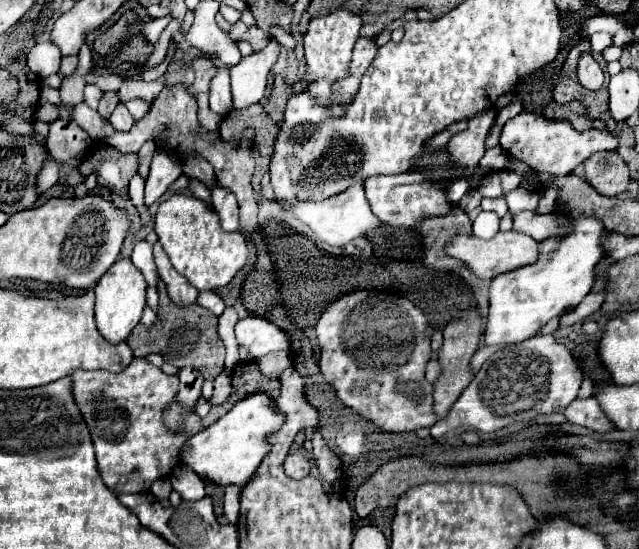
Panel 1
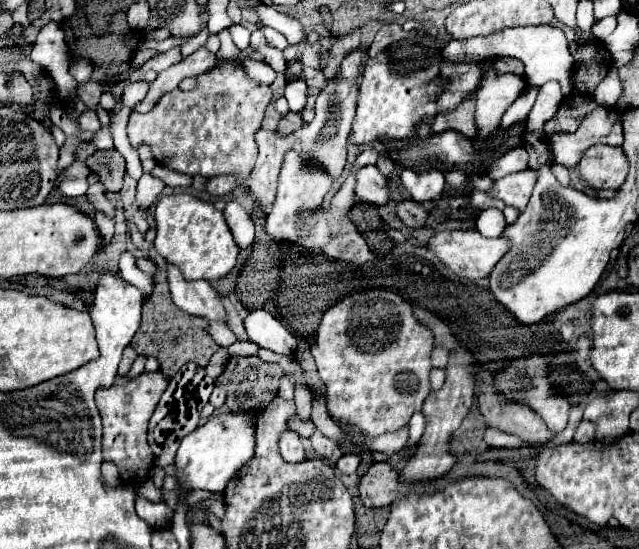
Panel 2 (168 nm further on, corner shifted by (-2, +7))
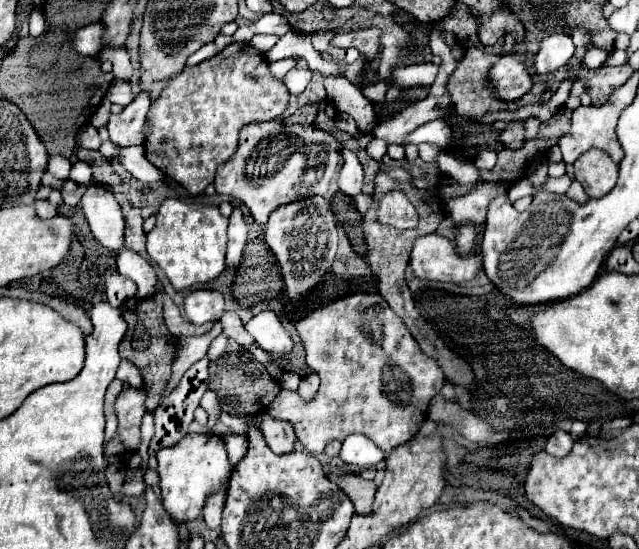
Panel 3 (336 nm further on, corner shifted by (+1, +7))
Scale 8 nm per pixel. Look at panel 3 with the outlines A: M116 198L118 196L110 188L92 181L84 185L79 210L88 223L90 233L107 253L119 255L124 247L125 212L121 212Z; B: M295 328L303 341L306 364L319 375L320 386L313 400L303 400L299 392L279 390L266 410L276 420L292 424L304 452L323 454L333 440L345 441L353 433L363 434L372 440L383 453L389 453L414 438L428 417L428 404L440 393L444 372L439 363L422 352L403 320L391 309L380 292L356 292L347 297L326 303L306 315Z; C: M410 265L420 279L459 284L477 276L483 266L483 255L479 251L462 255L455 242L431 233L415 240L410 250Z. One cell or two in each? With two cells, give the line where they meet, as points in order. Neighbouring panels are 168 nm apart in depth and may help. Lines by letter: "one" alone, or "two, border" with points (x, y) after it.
A: one
B: one
C: one

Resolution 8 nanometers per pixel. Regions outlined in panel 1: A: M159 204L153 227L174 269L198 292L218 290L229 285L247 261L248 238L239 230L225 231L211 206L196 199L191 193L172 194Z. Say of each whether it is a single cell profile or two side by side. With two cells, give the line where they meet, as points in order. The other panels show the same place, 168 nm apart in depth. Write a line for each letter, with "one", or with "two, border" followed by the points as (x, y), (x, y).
A: one

